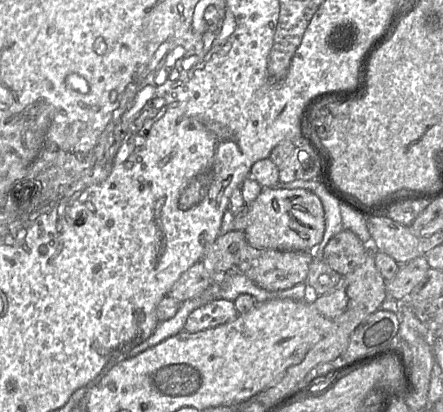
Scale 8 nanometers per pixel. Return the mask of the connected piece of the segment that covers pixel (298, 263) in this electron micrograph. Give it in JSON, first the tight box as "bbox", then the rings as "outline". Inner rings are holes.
{"bbox":[235,244,314,291],"outline":[[[249,244],[242,247],[235,271],[248,277],[259,287],[267,291],[290,289],[306,281],[309,266],[314,258],[312,251],[280,251],[274,249],[256,249]]]}

